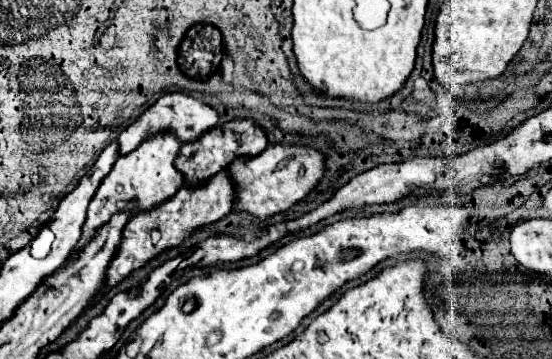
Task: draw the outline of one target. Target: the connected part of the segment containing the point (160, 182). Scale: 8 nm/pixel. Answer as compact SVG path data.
M157 133L157 135L151 135L149 139L145 139L141 143L141 147L137 147L137 151L133 151L125 157L119 157L115 161L111 173L103 179L101 187L97 189L97 195L89 203L87 221L83 225L83 235L69 257L77 257L81 253L81 247L85 247L85 243L89 243L89 239L93 239L97 229L103 227L115 213L123 213L123 211L141 213L141 211L149 211L149 209L165 203L165 199L171 199L185 183L181 171L177 171L173 167L173 161L175 161L179 149L181 149L181 143L177 141L175 135Z

